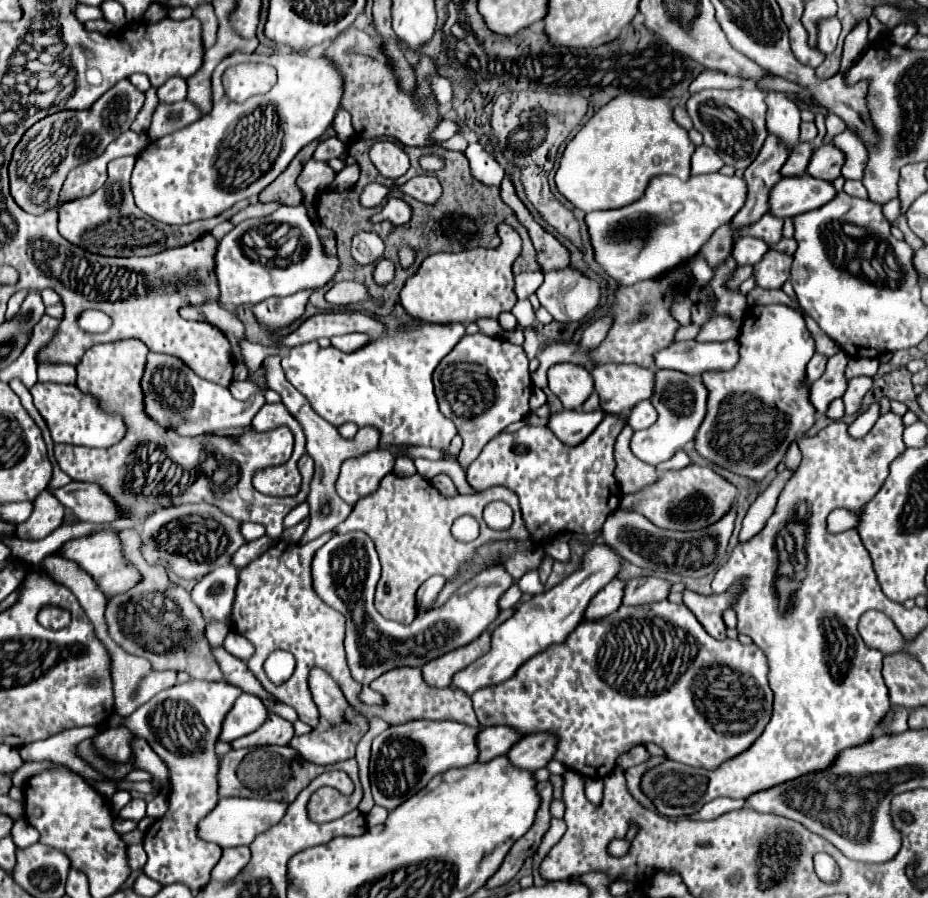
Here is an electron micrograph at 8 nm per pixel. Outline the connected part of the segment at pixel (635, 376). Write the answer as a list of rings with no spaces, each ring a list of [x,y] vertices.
[[[601,364],[591,370],[601,408],[613,414],[631,412],[641,400],[653,396],[655,372],[635,364]]]

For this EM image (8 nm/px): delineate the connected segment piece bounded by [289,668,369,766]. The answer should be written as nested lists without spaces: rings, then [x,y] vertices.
[[[313,668],[309,672],[309,692],[311,692],[311,698],[315,700],[317,708],[319,708],[319,726],[315,730],[311,730],[309,734],[293,736],[289,746],[295,748],[299,752],[299,756],[303,756],[303,760],[307,760],[311,764],[323,764],[325,766],[325,764],[335,764],[335,762],[343,762],[343,760],[353,758],[357,742],[369,730],[369,720],[349,706],[341,688],[321,668]]]

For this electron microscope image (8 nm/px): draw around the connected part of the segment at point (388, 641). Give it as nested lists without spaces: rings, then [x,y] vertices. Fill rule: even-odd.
[[[351,532],[331,538],[315,552],[311,569],[313,588],[319,598],[347,616],[347,662],[353,678],[361,684],[373,682],[391,668],[423,666],[437,656],[457,650],[471,640],[477,640],[497,618],[499,598],[513,584],[513,578],[503,572],[501,566],[487,568],[467,584],[463,584],[463,588],[457,588],[455,596],[451,596],[451,600],[447,600],[443,608],[421,612],[411,626],[403,626],[393,620],[385,620],[373,606],[375,584],[381,576],[381,564],[373,540],[367,534]]]

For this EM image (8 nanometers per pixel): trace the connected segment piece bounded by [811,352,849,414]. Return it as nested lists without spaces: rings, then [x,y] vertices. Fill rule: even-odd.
[[[843,352],[831,356],[827,362],[825,374],[817,382],[811,384],[811,402],[817,414],[823,414],[833,400],[843,398],[847,390],[847,378],[845,378],[847,360],[849,358]]]

